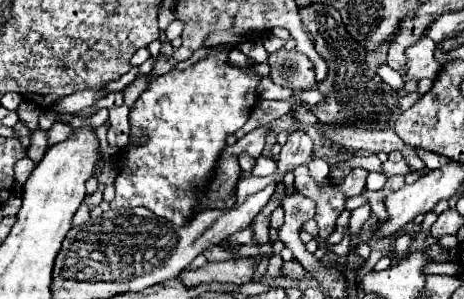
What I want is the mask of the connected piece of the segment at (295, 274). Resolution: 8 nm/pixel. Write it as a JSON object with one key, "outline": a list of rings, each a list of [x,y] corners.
{"outline":[[[296,259],[284,261],[280,271],[282,271],[282,277],[286,277],[286,279],[304,279],[304,267]]]}

